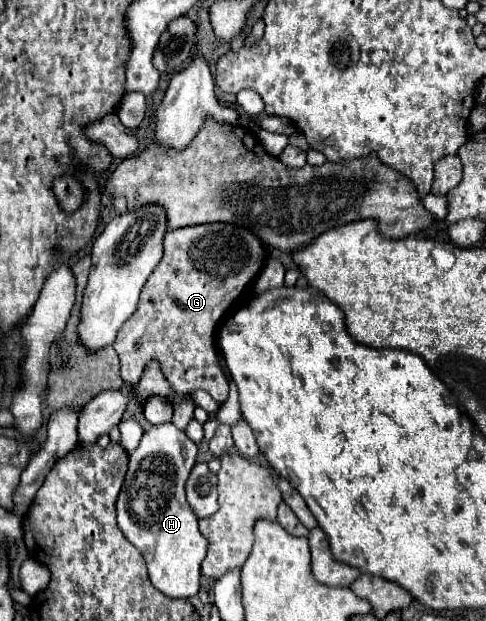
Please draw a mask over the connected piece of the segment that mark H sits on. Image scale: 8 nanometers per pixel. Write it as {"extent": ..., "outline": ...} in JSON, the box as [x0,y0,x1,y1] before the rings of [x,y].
{"extent":[117,422,207,600],"outline":[[[171,422],[151,426],[143,434],[139,448],[129,456],[129,470],[117,500],[117,524],[121,532],[145,558],[151,584],[167,598],[187,600],[199,592],[201,562],[207,554],[207,542],[197,528],[197,516],[193,514],[191,506],[185,500],[185,482],[195,464],[195,456],[197,456],[197,446],[187,438],[183,430],[173,426]]]}

